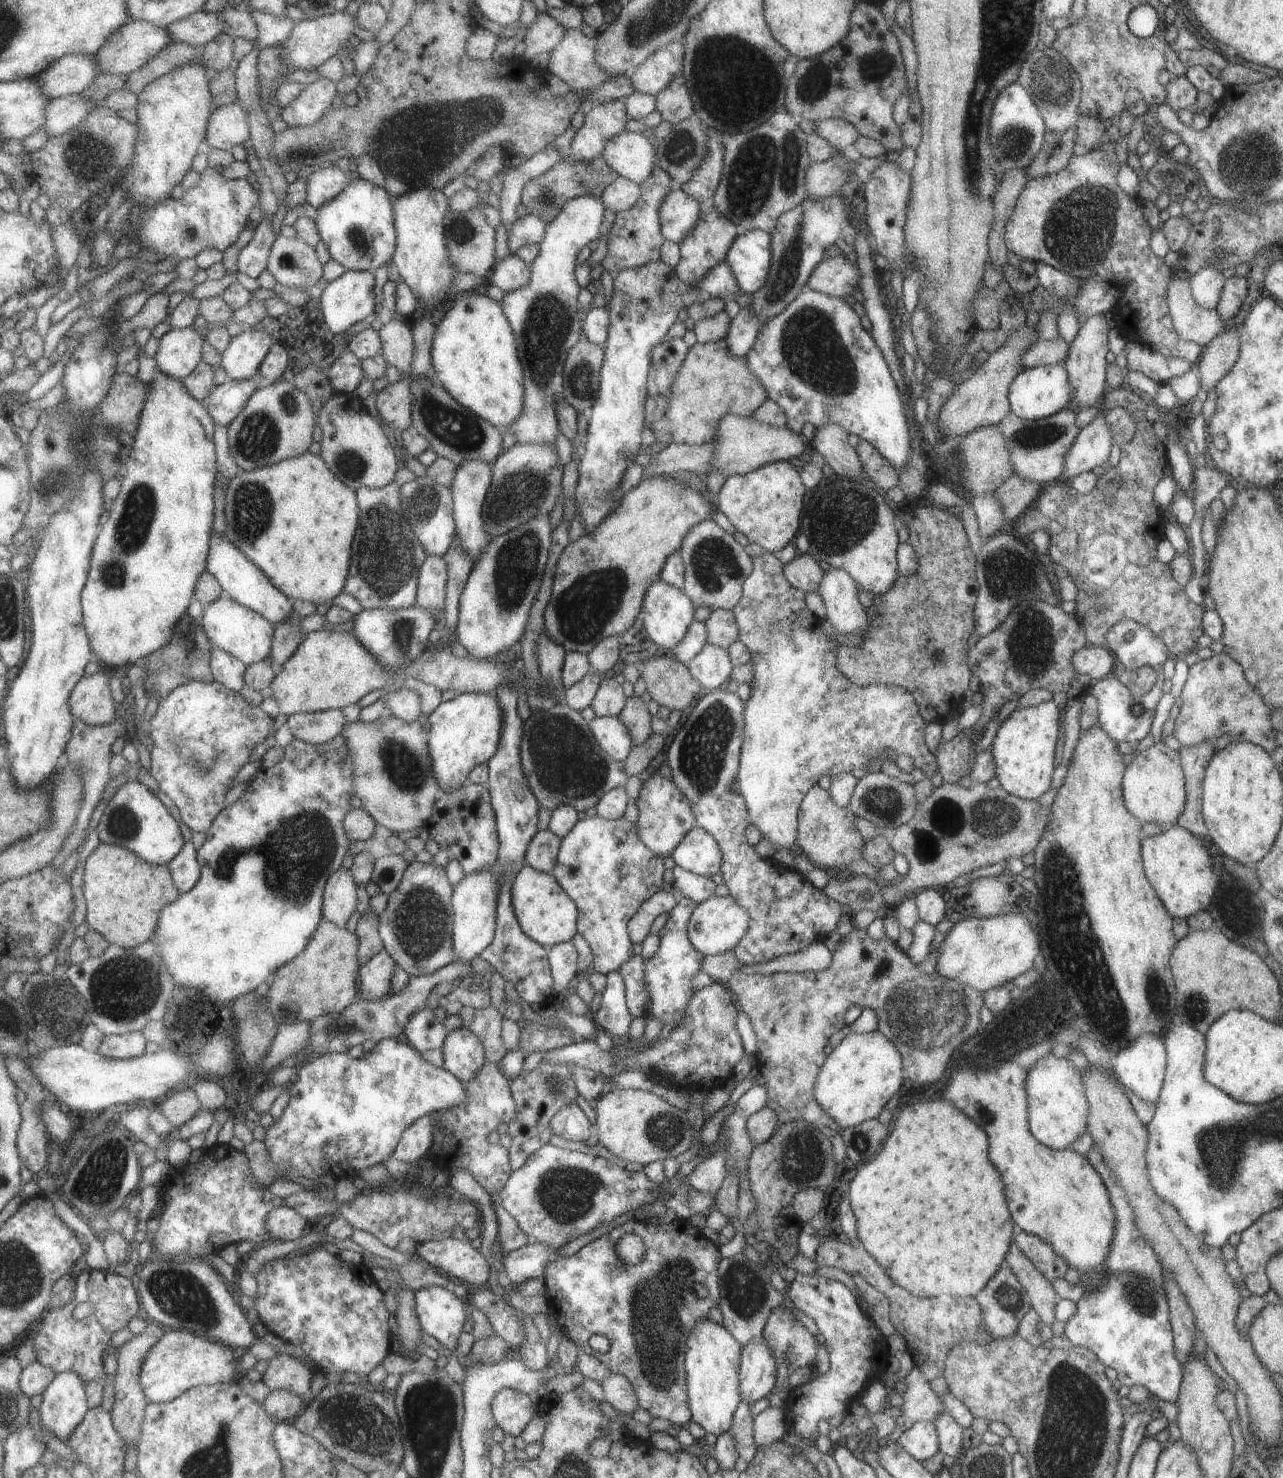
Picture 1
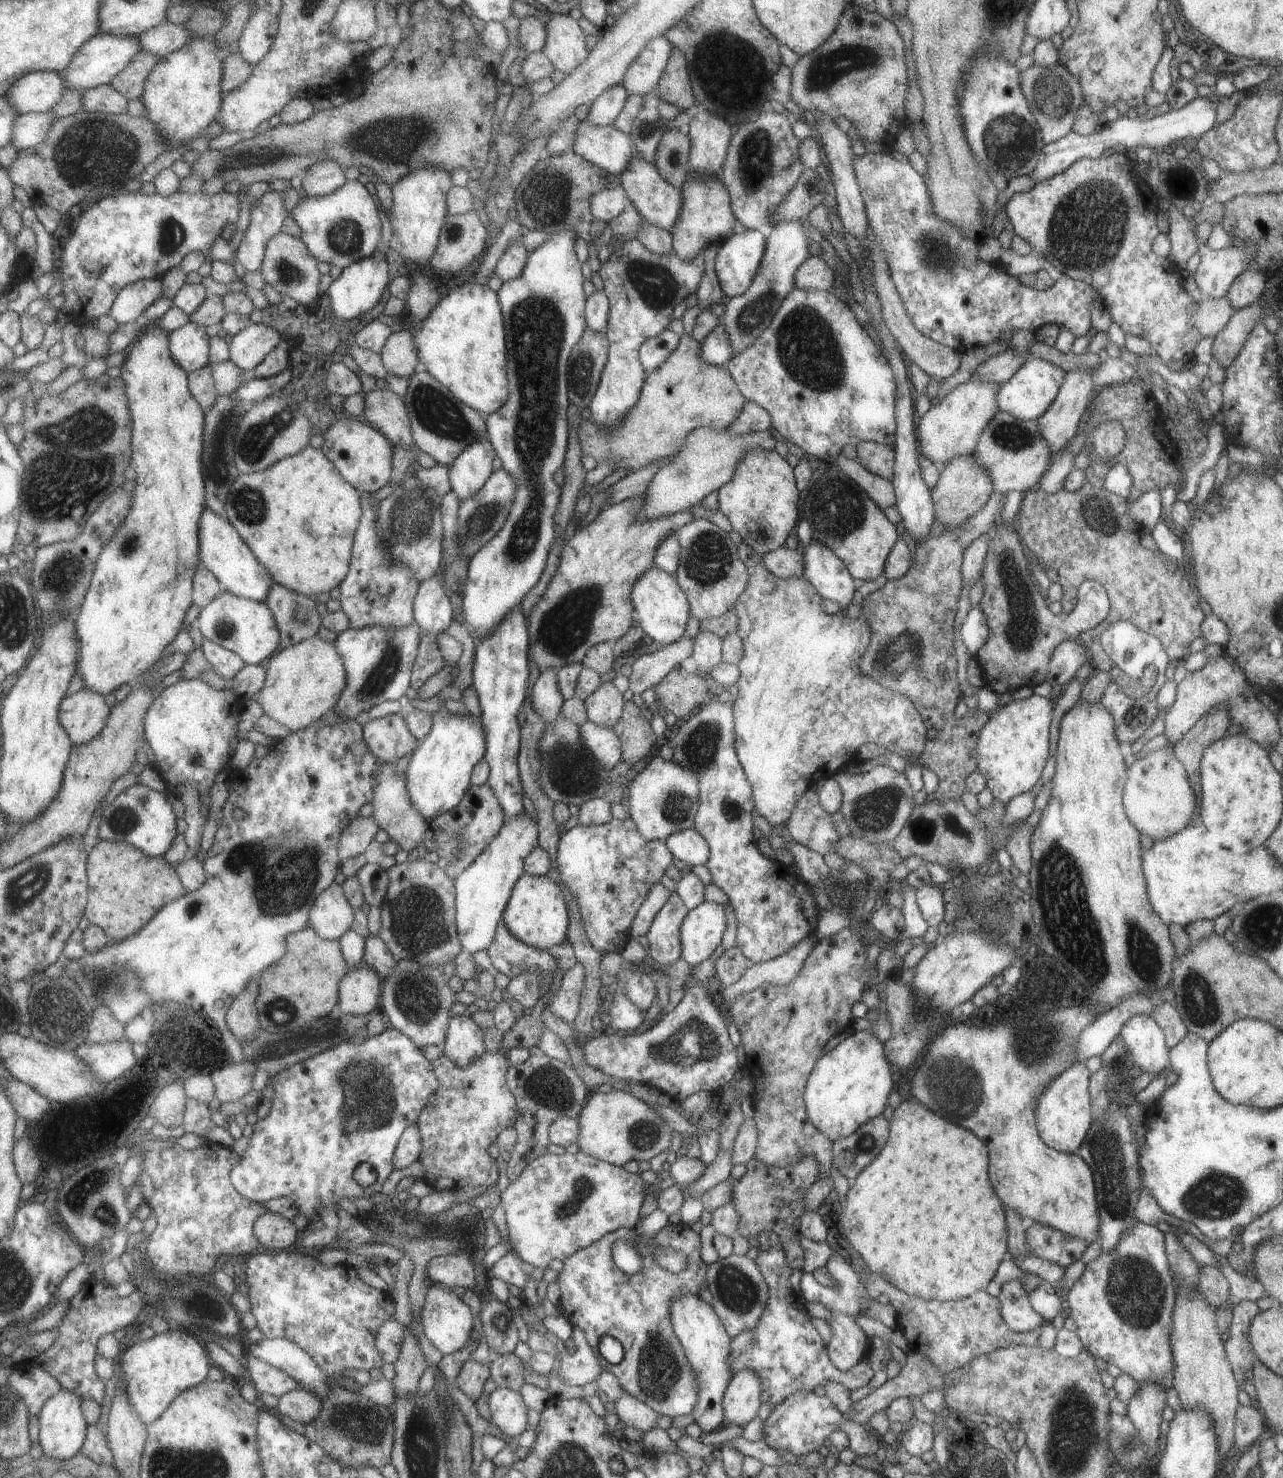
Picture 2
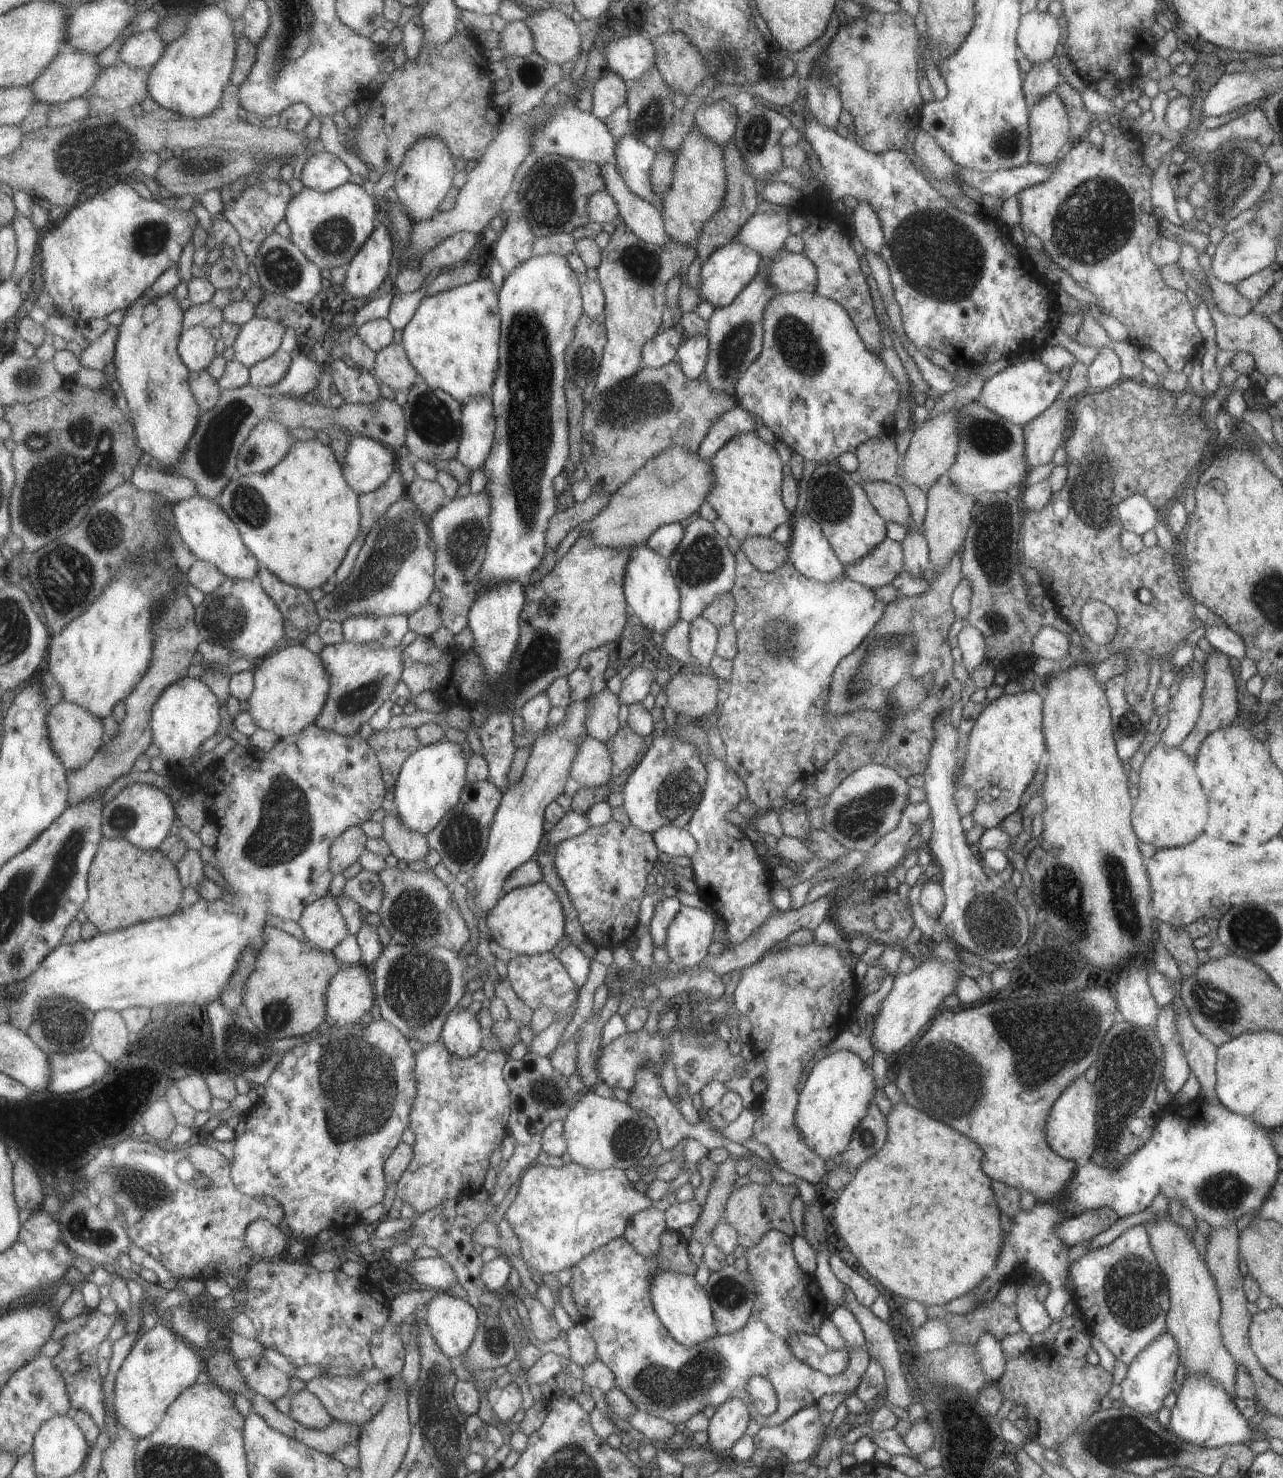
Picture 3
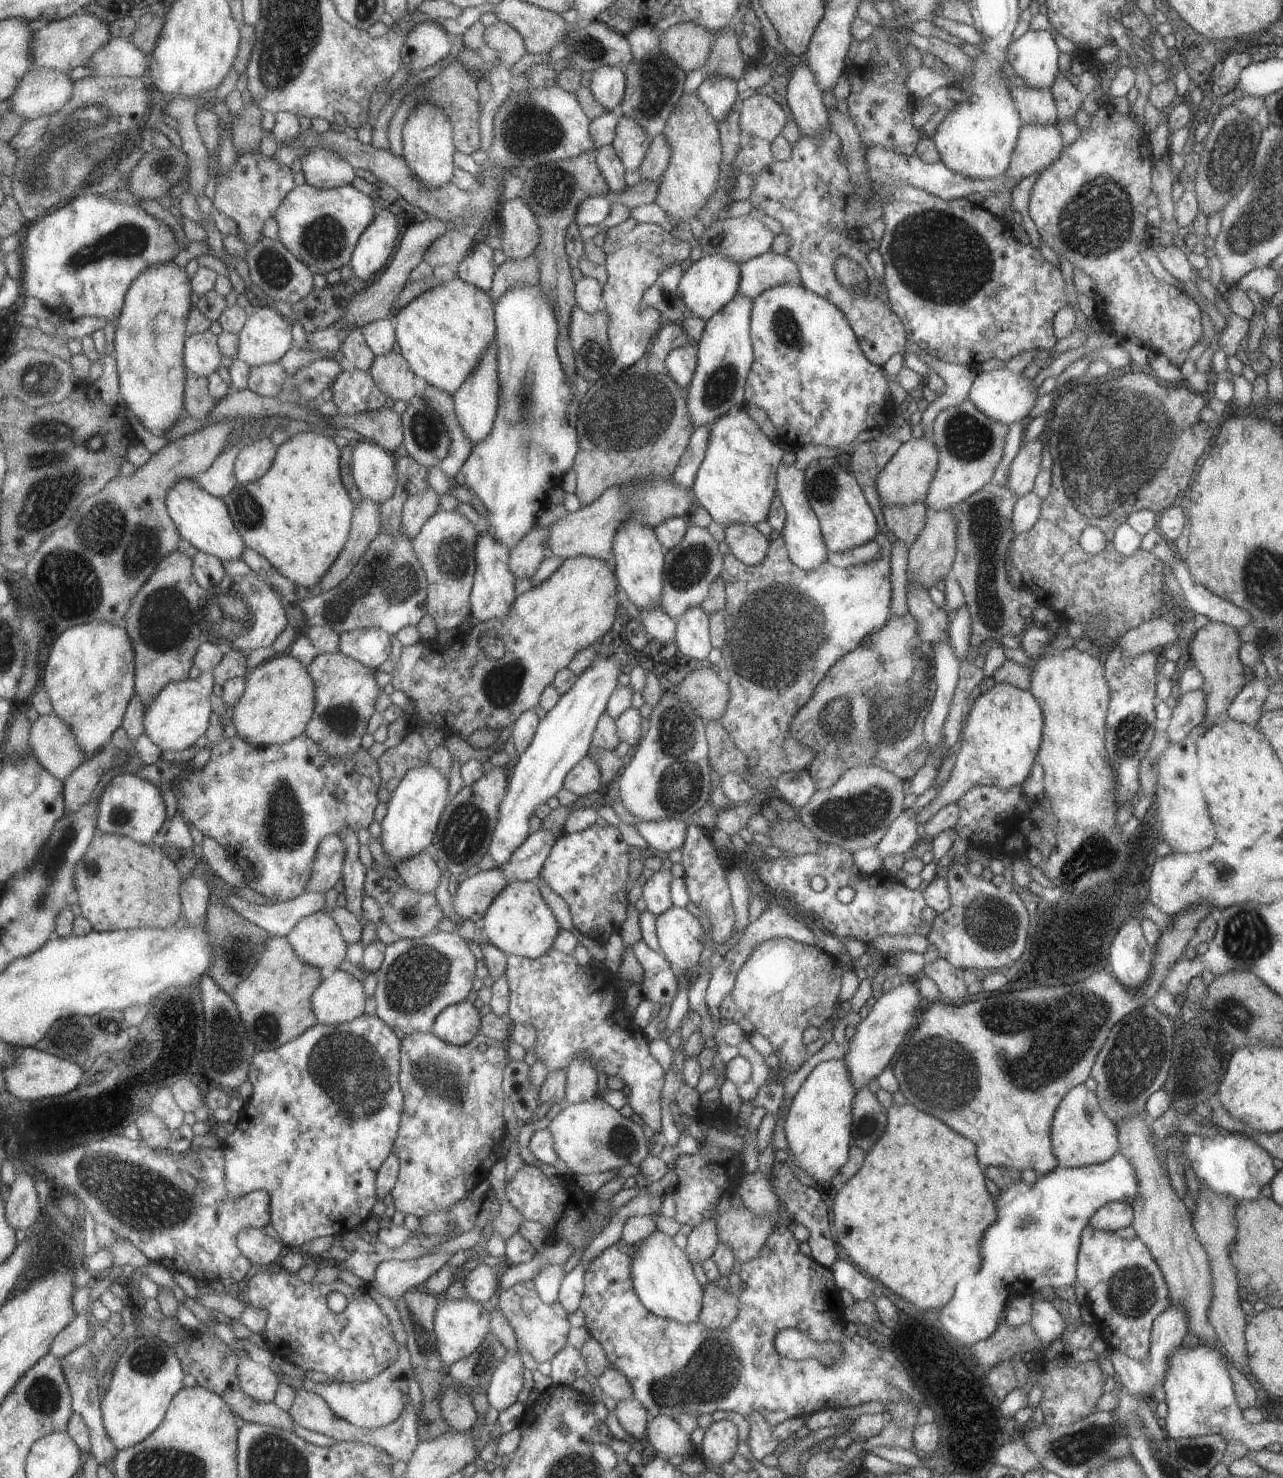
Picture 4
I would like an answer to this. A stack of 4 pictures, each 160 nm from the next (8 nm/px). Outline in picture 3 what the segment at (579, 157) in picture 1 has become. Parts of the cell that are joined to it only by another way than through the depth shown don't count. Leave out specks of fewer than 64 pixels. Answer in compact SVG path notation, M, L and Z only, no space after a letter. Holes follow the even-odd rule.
M605 69L591 88L592 108L590 113L599 120L626 103L625 82L612 71Z

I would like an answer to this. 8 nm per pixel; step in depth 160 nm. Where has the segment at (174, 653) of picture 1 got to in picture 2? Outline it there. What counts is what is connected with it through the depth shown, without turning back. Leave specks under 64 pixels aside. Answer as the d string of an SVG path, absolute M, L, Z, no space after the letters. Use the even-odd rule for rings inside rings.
M202 647L194 648L193 652L186 654L189 656L187 664L181 668L183 680L201 679L210 684L210 686L223 690L228 688L231 682L223 676L219 676L214 670L212 663L205 657L205 652Z

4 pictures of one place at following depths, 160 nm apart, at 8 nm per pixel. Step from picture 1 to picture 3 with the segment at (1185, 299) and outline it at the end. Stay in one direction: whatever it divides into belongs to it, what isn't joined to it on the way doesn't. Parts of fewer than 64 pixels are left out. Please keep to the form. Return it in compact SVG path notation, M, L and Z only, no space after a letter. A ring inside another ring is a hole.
M1211 271L1207 274L1207 281L1213 301L1221 313L1243 317L1251 312L1253 304L1238 294L1233 285L1220 282Z

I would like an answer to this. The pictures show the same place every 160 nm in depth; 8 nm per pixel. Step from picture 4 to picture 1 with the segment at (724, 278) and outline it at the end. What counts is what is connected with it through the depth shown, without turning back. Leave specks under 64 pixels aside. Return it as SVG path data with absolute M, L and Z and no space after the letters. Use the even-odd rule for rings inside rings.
M763 230L739 232L733 240L724 262L745 294L754 294L767 278L771 262L771 236Z

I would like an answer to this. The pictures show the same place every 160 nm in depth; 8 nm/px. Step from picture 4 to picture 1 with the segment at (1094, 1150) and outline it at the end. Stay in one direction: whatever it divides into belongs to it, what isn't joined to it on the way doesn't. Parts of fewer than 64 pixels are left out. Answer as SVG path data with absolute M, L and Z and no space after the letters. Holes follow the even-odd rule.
M1047 1054L1039 1058L1025 1080L1027 1122L1030 1134L1052 1150L1062 1150L1085 1133L1088 1103L1080 1072L1069 1060Z

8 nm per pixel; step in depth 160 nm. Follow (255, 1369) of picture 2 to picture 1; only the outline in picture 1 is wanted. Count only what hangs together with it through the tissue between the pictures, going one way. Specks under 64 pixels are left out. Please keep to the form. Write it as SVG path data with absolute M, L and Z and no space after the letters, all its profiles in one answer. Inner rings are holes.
M281 1353L269 1361L263 1379L270 1390L284 1389L305 1396L311 1390L314 1372L305 1362Z

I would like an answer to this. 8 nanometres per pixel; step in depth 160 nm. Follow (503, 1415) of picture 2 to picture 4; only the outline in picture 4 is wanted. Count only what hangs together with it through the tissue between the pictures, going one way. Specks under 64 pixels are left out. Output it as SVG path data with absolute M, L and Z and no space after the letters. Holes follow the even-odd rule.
M507 1351L491 1376L485 1392L487 1401L500 1413L521 1398L521 1390L525 1390L525 1362L521 1362L518 1352Z

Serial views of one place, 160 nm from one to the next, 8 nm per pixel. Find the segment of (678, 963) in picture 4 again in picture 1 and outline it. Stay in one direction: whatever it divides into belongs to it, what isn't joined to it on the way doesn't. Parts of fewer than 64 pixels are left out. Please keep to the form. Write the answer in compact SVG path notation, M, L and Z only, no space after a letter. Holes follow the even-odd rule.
M713 895L694 907L687 924L687 938L698 954L717 955L733 950L747 930L749 930L747 910L741 908L730 895L723 898Z

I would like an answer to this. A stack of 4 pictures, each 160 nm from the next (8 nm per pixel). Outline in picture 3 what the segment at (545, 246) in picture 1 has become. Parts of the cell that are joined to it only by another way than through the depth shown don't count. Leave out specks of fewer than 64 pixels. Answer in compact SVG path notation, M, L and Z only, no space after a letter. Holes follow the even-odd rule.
M532 256L506 274L499 289L499 369L490 396L494 440L481 468L487 479L485 494L489 494L491 500L491 529L481 564L480 588L529 579L546 554L545 530L549 530L549 518L558 510L552 482L563 471L569 455L564 352L574 336L575 324L583 314L581 288L575 275L565 256Z

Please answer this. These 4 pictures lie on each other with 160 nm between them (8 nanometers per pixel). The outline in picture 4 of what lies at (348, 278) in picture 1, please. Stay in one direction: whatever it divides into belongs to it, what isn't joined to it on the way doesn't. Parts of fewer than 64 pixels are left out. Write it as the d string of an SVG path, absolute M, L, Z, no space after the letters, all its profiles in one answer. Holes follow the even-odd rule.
M382 210L368 230L361 236L352 257L352 272L367 281L376 272L385 270L396 255L397 238L403 230L391 210Z

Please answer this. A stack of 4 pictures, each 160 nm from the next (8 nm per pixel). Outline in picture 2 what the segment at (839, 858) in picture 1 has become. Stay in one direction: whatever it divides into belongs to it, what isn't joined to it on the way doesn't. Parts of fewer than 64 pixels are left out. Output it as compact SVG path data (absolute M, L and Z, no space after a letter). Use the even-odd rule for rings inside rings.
M811 790L797 800L784 831L794 842L821 856L835 852L835 842L841 838L831 822L831 814L819 806L817 794Z

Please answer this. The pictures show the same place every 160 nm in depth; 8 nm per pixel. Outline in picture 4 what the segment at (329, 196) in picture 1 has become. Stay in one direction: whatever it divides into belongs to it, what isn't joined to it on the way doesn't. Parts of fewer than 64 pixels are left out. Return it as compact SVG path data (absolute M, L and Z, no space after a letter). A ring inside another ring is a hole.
M317 148L301 156L306 183L321 190L353 184L355 167L341 154L327 148Z

